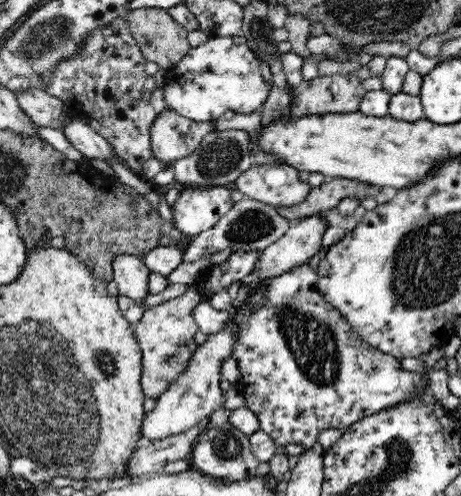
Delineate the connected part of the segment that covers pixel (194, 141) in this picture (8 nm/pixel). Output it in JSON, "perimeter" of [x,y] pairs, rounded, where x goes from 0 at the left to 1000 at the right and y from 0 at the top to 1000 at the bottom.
{"perimeter":[[[356,218],[328,256],[328,298],[334,317],[351,329],[354,337],[375,335],[384,325],[403,321],[432,298],[447,270],[462,268],[466,248],[469,244],[421,246],[388,234],[367,218]]]}

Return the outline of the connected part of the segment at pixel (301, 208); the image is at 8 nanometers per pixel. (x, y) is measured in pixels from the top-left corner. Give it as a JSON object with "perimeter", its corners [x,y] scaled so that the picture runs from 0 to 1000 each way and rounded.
{"perimeter":[[[707,357],[698,375],[675,379],[655,409],[629,417],[599,417],[599,425],[627,446],[657,442],[679,431],[690,433],[698,423],[731,419],[746,399],[764,397],[783,407],[792,399],[813,401],[824,387],[826,383],[816,383],[807,373],[777,363]]]}

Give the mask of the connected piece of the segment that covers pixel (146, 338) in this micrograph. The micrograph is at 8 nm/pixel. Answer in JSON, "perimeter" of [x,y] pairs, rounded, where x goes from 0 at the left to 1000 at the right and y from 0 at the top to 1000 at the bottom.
{"perimeter":[[[412,577],[388,599],[367,603],[341,617],[315,621],[306,645],[289,657],[291,677],[308,708],[304,780],[317,802],[341,806],[410,736],[408,728],[432,700],[421,688],[421,673],[432,665],[421,641],[421,621],[434,607],[436,593],[430,579]]]}

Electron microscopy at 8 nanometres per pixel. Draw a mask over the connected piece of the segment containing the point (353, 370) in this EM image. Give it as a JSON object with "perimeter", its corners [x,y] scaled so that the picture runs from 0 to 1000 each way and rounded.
{"perimeter":[[[672,532],[657,534],[655,538],[636,542],[627,552],[599,556],[599,560],[581,560],[564,573],[564,583],[573,587],[573,613],[568,617],[536,617],[531,613],[531,593],[523,607],[529,613],[518,611],[512,617],[512,633],[503,637],[503,647],[516,655],[516,681],[512,681],[512,698],[503,706],[503,722],[512,724],[518,746],[523,750],[523,762],[514,776],[521,786],[525,800],[534,808],[534,823],[555,833],[560,849],[564,849],[564,867],[577,871],[581,879],[599,893],[599,899],[620,899],[623,895],[653,895],[659,907],[670,905],[677,897],[685,895],[690,877],[698,867],[711,867],[711,863],[751,863],[768,851],[794,839],[807,839],[816,831],[837,829],[846,823],[861,823],[874,813],[887,808],[902,808],[915,794],[915,782],[931,774],[928,744],[937,744],[937,738],[965,720],[965,708],[961,698],[954,702],[937,702],[933,710],[920,716],[920,738],[922,744],[915,750],[883,750],[872,742],[870,728],[855,722],[846,714],[837,714],[818,702],[807,702],[790,694],[766,673],[761,657],[751,649],[751,643],[727,625],[722,617],[716,617],[692,587],[690,575],[690,552],[679,544]]]}

